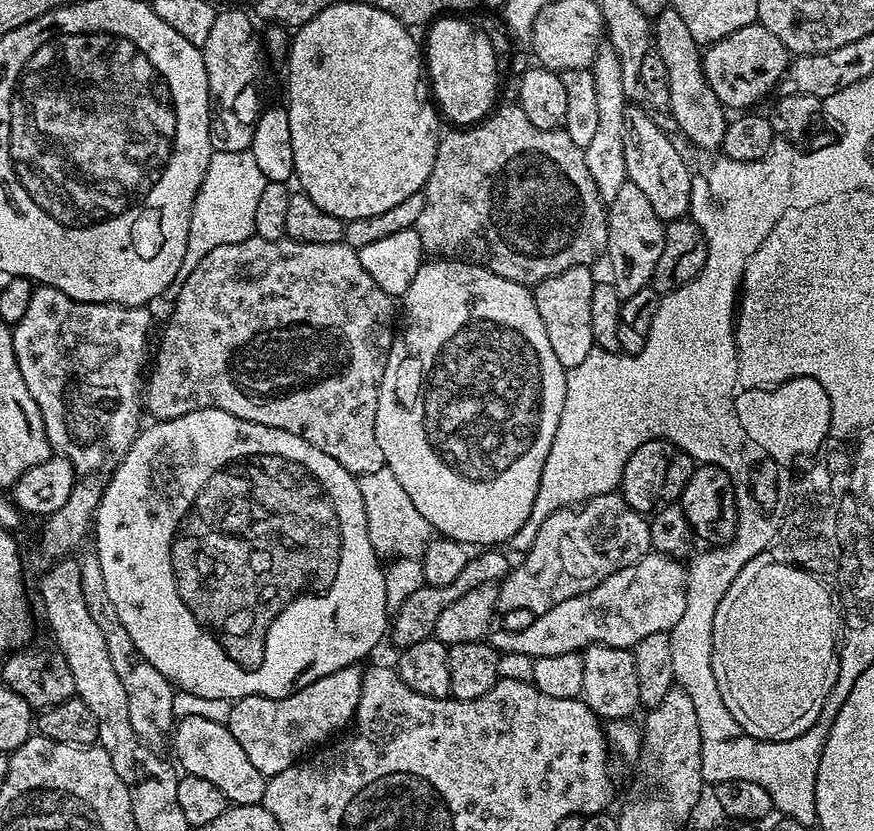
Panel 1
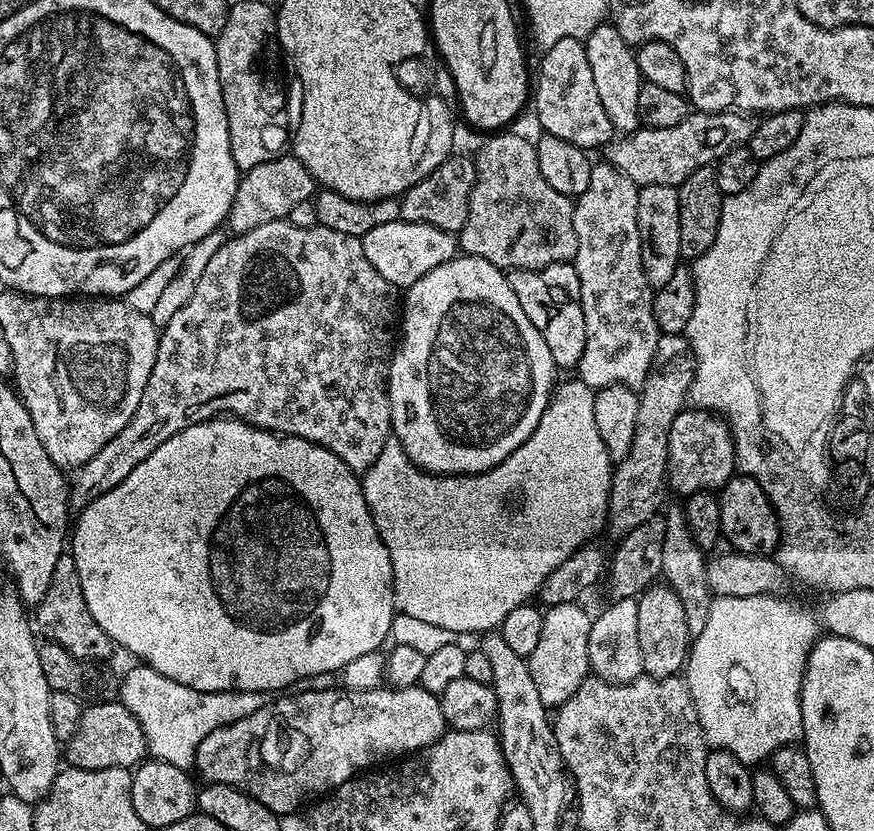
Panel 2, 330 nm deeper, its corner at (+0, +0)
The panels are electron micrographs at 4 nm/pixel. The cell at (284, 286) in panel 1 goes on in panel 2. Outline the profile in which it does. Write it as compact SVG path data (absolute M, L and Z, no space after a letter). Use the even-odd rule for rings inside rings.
M275 220L266 222L262 226L254 226L254 230L242 232L225 239L220 249L214 254L206 265L205 273L194 287L193 297L178 310L174 318L170 319L160 332L158 350L154 358L154 370L146 382L146 390L142 390L142 402L138 410L134 410L134 418L126 422L122 430L90 462L83 464L81 468L75 469L76 481L71 481L68 494L69 505L73 509L85 508L92 500L102 498L118 482L122 482L138 466L138 462L146 462L166 438L174 438L185 426L201 424L204 420L215 420L217 417L239 418L247 424L253 424L255 428L264 428L268 432L279 432L282 436L297 436L303 440L314 442L342 458L346 466L357 474L367 472L378 454L382 454L382 446L392 436L392 419L390 418L390 398L388 397L388 375L392 365L392 354L394 351L394 333L398 328L398 296L392 284L370 266L366 258L366 250L362 250L362 239L350 234L338 234L338 230L326 230L322 227L303 228L294 226L289 220Z

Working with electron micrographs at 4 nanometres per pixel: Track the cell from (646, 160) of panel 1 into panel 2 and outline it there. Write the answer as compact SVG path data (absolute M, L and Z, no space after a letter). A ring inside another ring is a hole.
M605 22L588 35L588 39L584 41L584 49L586 58L590 61L590 71L592 71L602 107L610 117L613 129L620 134L636 131L641 127L638 118L638 90L642 81L633 45L625 42L622 34L618 34L615 23Z

